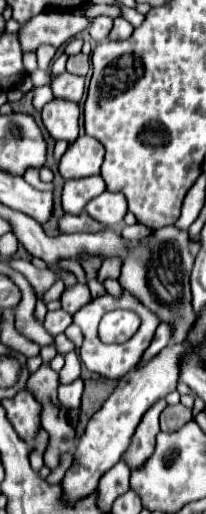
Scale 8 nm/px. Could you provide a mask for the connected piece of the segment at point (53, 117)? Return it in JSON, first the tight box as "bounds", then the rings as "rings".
{"bounds":[43,100,79,144],"rings":[[[51,100],[43,112],[43,126],[53,140],[65,140],[73,144],[79,134],[79,106],[67,100]]]}

